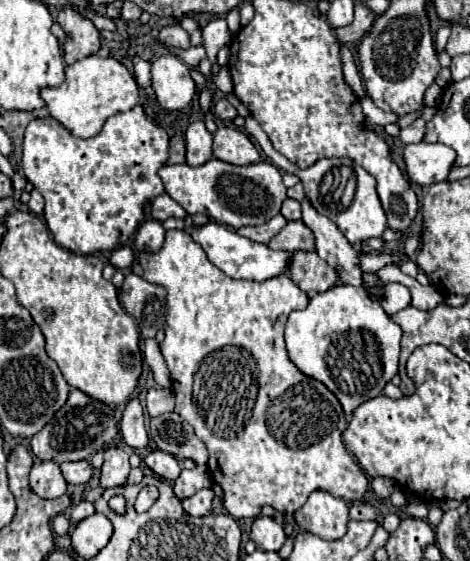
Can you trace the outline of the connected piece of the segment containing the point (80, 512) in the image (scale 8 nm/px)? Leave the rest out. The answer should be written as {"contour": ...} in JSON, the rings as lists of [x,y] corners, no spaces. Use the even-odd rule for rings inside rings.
{"contour":[[[80,501],[80,503],[72,505],[72,509],[70,509],[70,521],[78,523],[78,521],[90,517],[92,513],[94,513],[94,505],[88,503],[88,501]]]}

